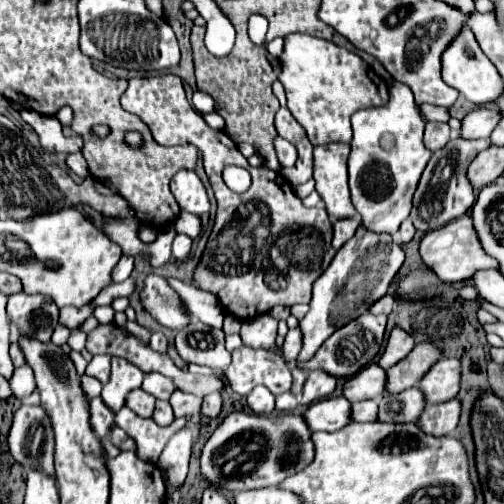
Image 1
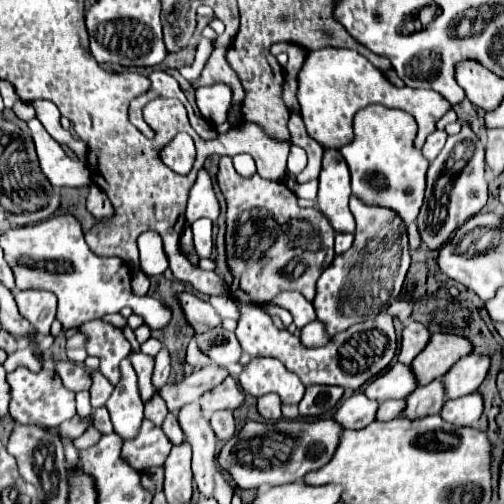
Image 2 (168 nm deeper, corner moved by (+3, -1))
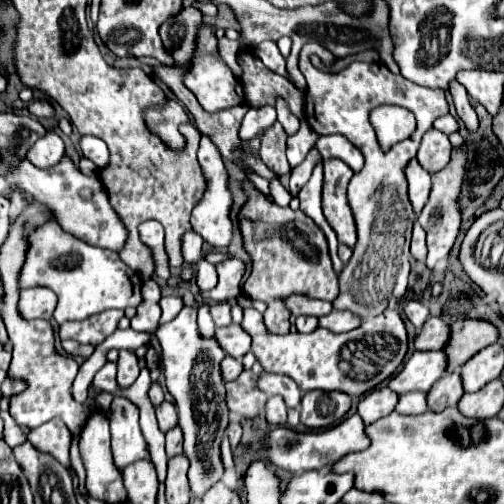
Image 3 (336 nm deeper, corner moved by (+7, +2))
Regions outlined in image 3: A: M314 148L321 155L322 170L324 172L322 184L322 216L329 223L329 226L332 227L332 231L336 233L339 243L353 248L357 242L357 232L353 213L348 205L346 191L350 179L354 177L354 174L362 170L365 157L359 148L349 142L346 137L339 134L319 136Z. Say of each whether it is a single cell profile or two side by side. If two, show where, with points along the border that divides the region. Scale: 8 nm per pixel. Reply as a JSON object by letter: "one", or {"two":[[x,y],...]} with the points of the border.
{"A":{"two":[[322,160],[325,157],[340,158],[354,173]]}}

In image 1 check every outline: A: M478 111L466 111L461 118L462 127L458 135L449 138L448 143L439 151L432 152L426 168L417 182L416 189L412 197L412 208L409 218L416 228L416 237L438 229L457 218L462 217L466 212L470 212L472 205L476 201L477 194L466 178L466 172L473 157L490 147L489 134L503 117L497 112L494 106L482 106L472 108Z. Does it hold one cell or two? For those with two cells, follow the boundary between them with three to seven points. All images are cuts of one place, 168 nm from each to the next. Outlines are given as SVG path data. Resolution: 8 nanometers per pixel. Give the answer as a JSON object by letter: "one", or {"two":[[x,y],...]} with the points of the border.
{"A":{"two":[[457,135],[464,139],[488,140]]}}

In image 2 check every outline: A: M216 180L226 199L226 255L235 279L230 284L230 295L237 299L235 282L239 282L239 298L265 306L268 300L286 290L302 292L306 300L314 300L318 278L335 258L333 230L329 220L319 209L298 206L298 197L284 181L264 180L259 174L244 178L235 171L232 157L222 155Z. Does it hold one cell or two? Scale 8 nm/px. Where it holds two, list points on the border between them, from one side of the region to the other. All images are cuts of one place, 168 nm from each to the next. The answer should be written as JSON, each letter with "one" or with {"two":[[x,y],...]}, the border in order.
{"A":"one"}

